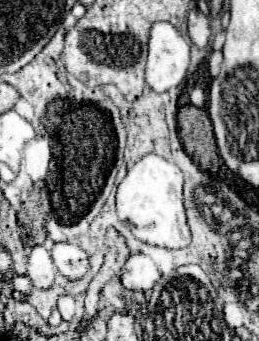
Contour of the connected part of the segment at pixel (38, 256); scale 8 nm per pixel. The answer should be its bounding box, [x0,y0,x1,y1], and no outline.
[27,246,55,290]

